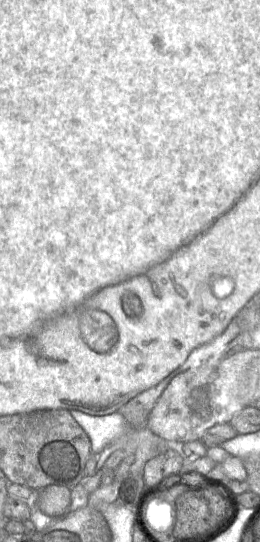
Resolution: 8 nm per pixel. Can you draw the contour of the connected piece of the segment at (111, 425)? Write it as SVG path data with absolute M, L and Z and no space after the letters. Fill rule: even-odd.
M69 410L69 412L89 436L91 453L96 455L123 435L129 427L129 424L120 412L104 416L88 415L78 410Z

